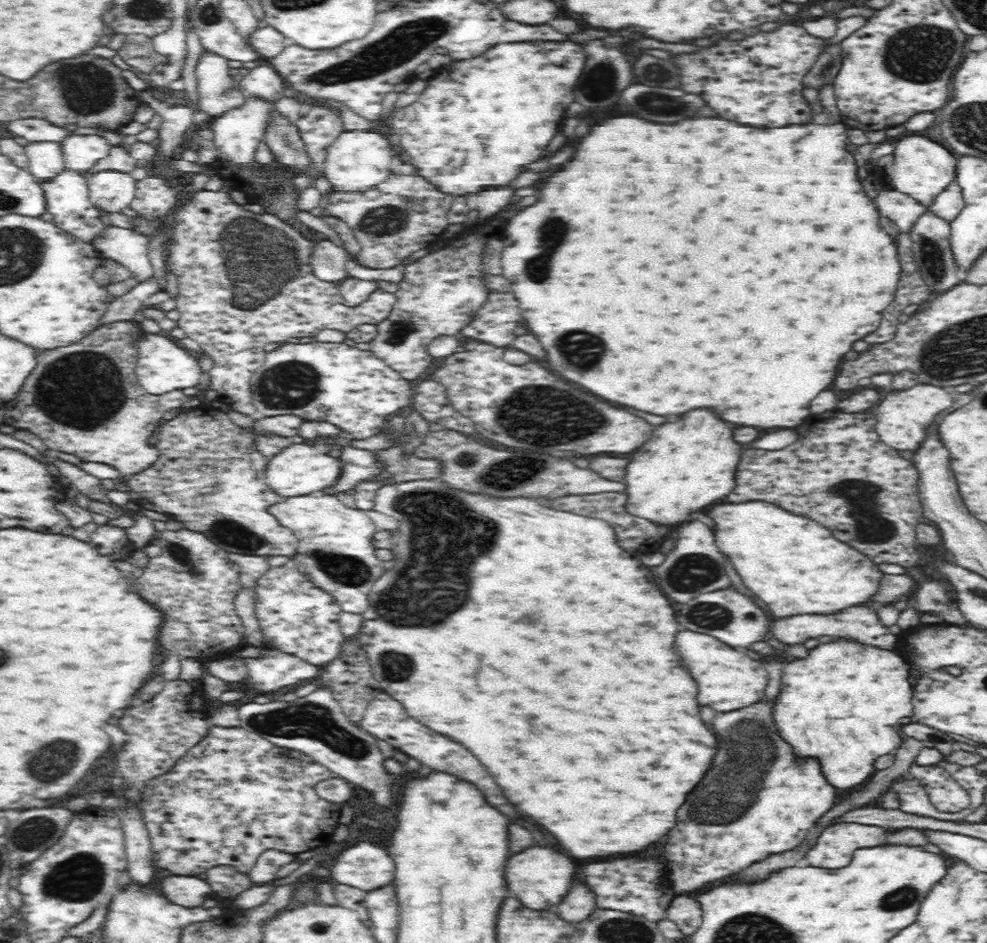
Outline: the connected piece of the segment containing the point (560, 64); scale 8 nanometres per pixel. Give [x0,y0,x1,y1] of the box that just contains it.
[390,42,586,196]

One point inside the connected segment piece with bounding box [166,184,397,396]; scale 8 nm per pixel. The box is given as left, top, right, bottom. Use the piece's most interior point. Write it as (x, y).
(245, 279)

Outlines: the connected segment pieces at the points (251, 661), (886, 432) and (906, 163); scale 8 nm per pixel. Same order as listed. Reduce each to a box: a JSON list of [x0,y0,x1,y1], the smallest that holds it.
[[243,647,320,692],[876,381,952,450],[885,136,957,206]]

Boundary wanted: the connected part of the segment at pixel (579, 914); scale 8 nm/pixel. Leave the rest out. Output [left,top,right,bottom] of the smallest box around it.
[558,884,596,922]

